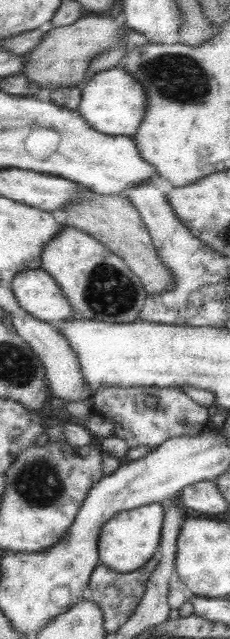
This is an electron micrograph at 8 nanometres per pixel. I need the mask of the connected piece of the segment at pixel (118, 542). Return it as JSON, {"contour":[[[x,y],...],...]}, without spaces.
{"contour":[[[146,504],[116,514],[103,524],[98,539],[100,564],[119,573],[130,573],[144,566],[157,552],[165,510],[162,504]]]}

